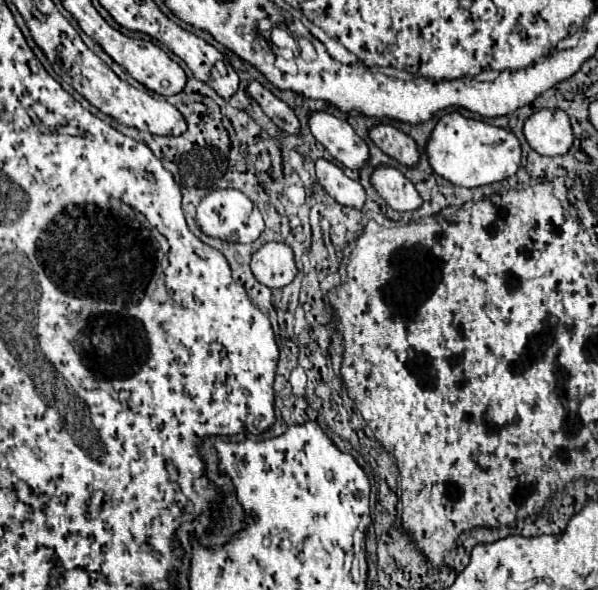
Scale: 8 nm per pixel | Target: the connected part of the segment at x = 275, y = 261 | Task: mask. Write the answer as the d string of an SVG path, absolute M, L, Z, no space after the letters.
M269 242L253 254L251 270L261 284L269 288L283 288L291 284L297 274L293 250L287 244Z

